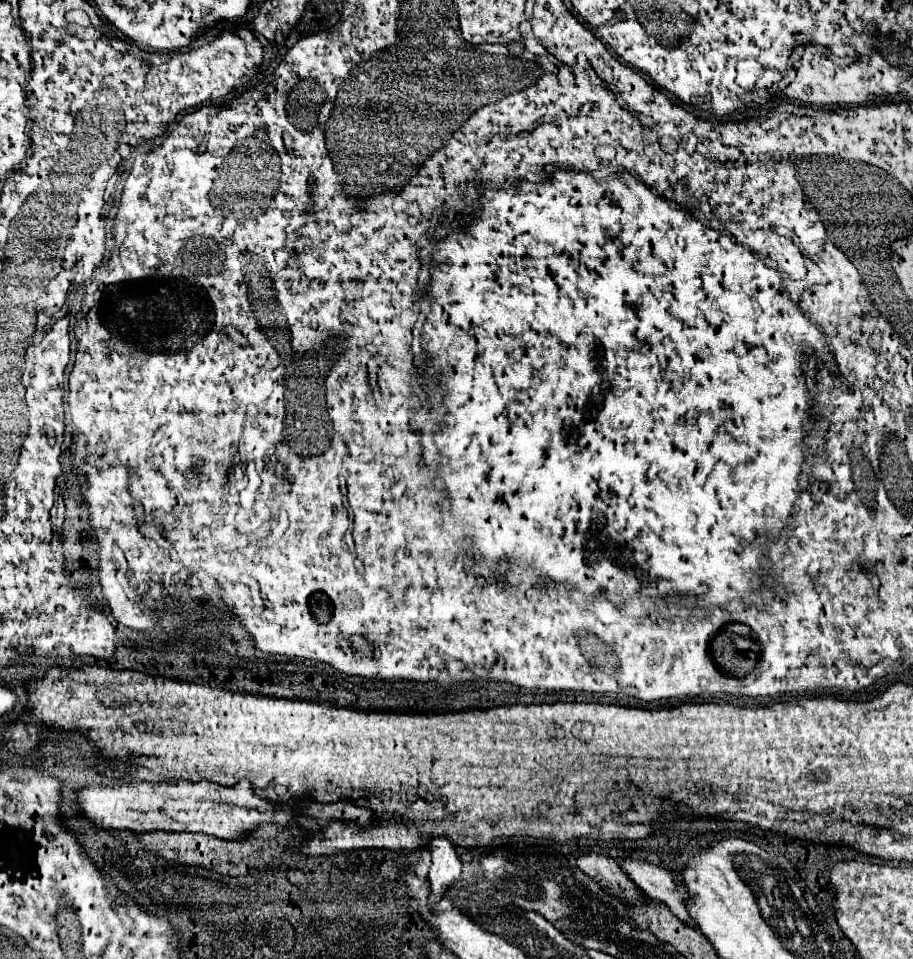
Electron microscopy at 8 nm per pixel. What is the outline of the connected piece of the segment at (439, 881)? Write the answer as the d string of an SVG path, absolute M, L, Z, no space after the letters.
M445 836L431 838L429 852L433 856L433 864L429 870L429 882L431 882L429 904L433 904L433 900L437 900L437 896L441 896L441 892L445 892L449 884L459 880L461 860L455 852L455 846Z

